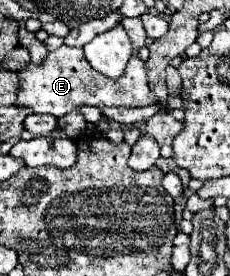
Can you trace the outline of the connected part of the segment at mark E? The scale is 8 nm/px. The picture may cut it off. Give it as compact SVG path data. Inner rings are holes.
M124 17L122 27L134 41L134 53L132 53L128 69L126 69L124 77L120 77L120 81L108 81L108 77L100 77L100 73L96 73L88 65L88 61L84 57L84 49L62 45L60 49L54 51L54 55L50 55L44 61L44 65L38 65L38 67L28 65L24 71L18 73L18 77L20 77L18 109L26 107L32 113L50 113L50 115L62 117L82 105L92 105L92 107L148 107L148 105L154 105L158 97L148 87L144 61L138 57L138 51L146 45L148 35L146 35L140 19Z

